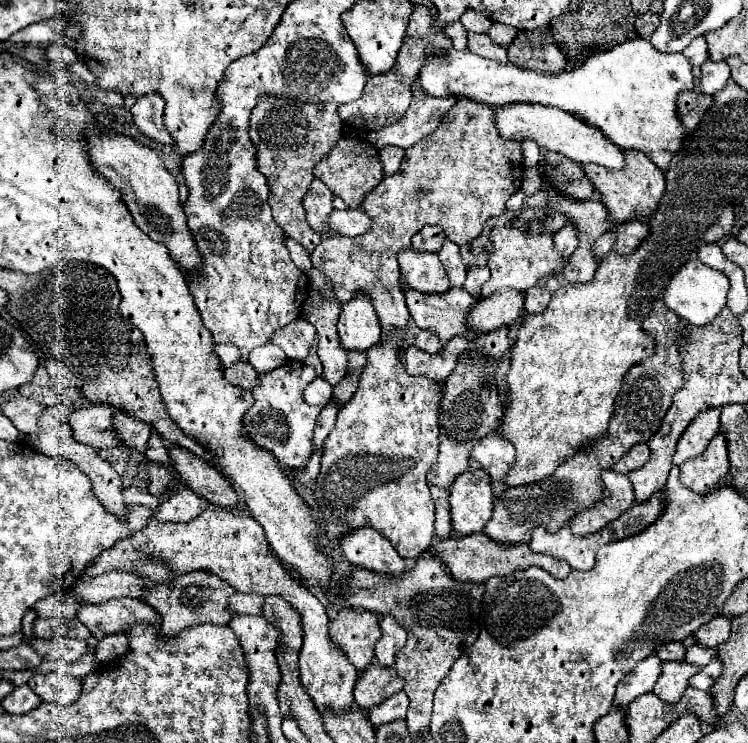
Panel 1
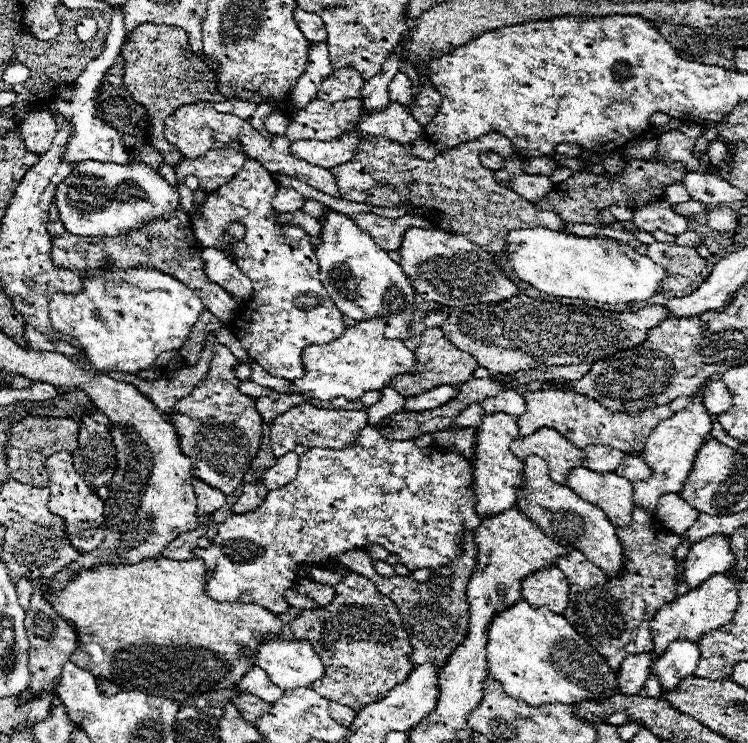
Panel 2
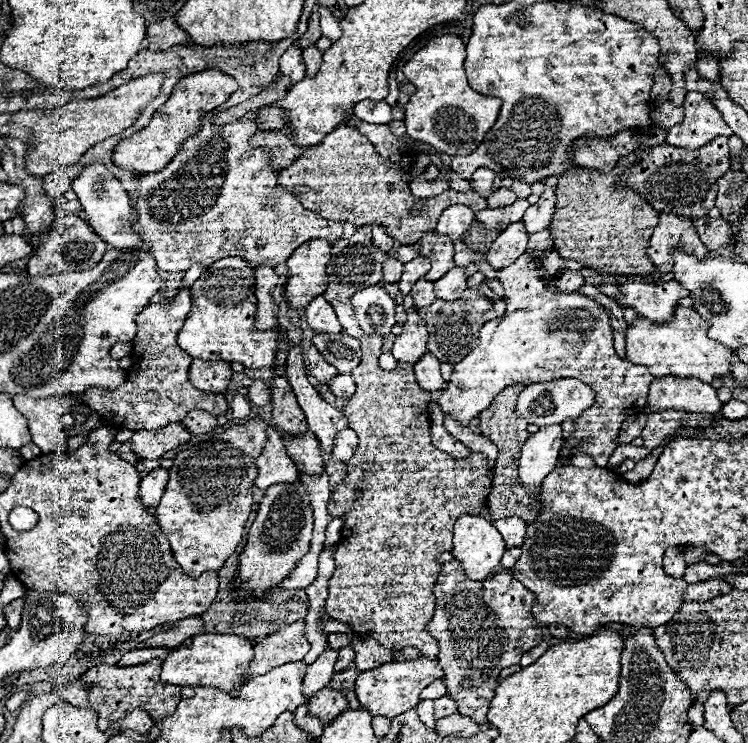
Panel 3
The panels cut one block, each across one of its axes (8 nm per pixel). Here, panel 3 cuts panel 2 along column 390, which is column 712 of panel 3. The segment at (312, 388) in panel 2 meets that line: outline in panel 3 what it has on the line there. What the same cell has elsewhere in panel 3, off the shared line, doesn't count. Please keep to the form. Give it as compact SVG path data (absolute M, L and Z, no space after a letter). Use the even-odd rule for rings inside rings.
M678 306L674 318L668 324L656 324L638 316L634 324L626 330L626 358L634 364L648 366L654 378L660 376L680 376L698 378L710 384L716 376L724 376L730 370L732 350L708 338L708 322L692 308Z

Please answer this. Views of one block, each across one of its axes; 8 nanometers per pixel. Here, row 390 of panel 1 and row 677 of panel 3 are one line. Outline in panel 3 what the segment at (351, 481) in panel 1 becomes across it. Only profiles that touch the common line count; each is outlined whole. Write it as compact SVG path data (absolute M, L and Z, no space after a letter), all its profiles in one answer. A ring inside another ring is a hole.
M420 656L420 660L410 660L410 662L388 662L378 668L360 672L356 676L356 698L364 708L368 708L368 712L372 712L372 716L394 718L400 712L414 708L420 702L420 692L432 680L440 680L442 676L444 670L438 664L438 660L426 656Z

